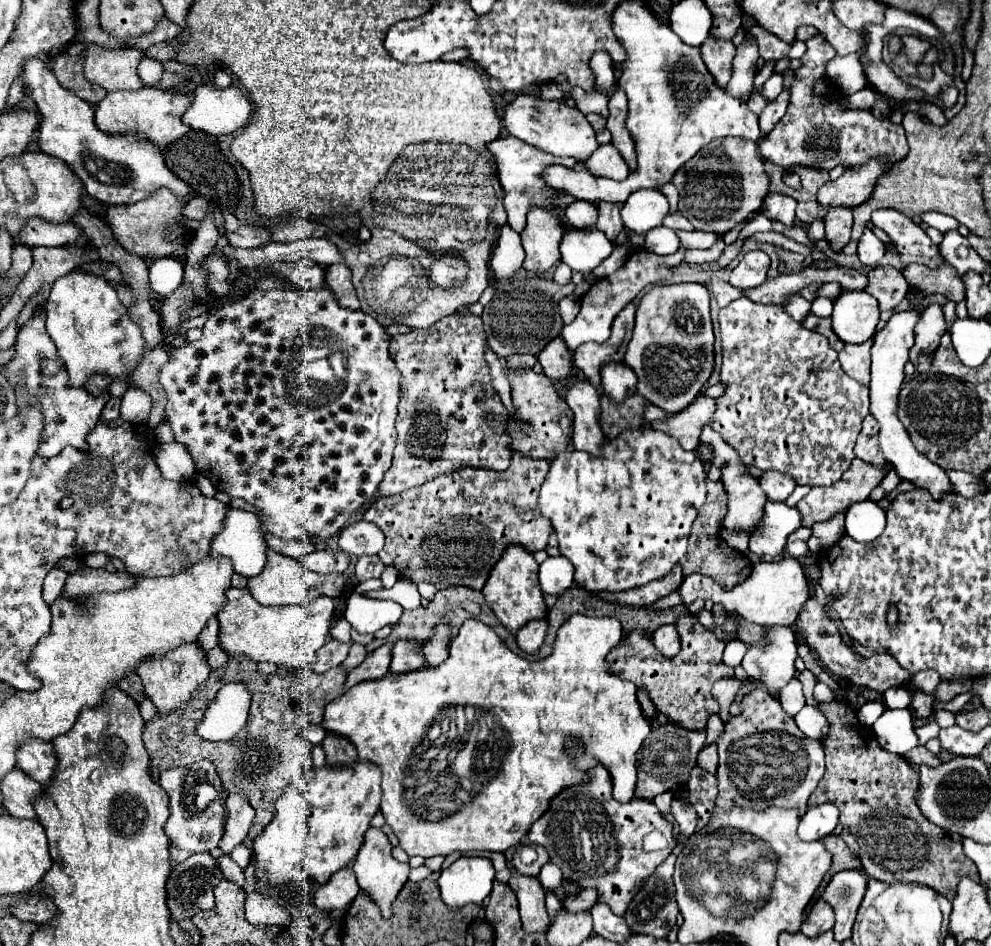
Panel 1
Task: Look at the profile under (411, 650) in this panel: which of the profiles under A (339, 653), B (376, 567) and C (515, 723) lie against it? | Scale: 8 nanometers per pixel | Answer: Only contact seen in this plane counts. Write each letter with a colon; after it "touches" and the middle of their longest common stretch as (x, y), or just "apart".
A: apart
B: apart
C: touches (407, 671)

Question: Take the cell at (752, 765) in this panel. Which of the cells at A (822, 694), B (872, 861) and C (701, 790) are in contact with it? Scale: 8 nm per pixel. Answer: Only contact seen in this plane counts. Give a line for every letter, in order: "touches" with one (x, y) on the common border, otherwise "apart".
A: apart
B: touches (821, 777)
C: touches (716, 790)

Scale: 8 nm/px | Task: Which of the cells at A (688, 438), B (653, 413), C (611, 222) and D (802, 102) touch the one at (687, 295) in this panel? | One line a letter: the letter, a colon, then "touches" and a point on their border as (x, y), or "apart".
A: touches (686, 406)
B: touches (657, 406)
C: apart
D: apart

